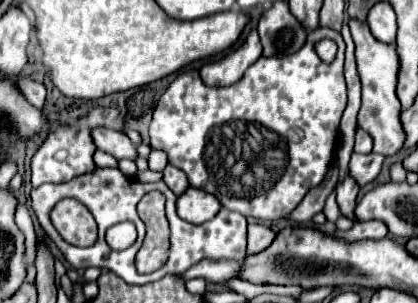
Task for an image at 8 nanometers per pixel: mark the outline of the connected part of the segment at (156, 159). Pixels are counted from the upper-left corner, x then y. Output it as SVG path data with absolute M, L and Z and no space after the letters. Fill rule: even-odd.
M151 150L147 162L149 162L151 170L159 170L161 172L167 166L167 154L163 150Z

